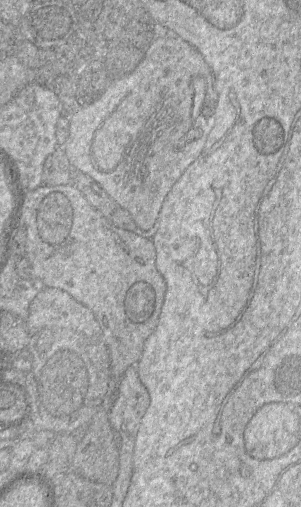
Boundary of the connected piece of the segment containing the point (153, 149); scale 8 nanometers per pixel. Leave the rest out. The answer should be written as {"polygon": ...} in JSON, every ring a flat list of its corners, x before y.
{"polygon":[[159,29,159,34,146,50,143,60,130,74,120,79,110,80,108,87,97,100,89,105,80,106,75,113,69,116,69,136,63,145,63,150,74,171,80,171,92,177,118,206,129,211,140,229,147,231,156,223,163,202,173,185,201,154,211,130,215,101,216,92,213,74,203,56,195,47,181,37]]}

